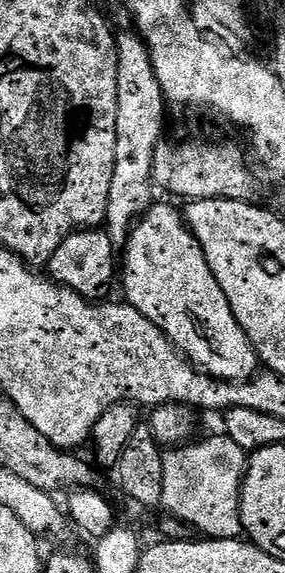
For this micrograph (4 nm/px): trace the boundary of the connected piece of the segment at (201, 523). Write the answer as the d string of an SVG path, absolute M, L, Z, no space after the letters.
M224 433L196 443L182 445L165 455L161 498L164 510L176 519L182 519L202 536L210 539L238 538L243 531L241 483L245 480L247 452L239 449L239 445Z

